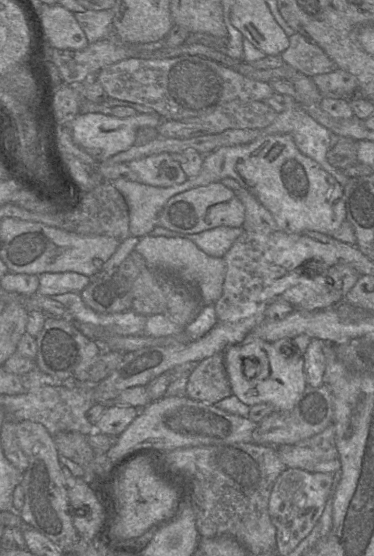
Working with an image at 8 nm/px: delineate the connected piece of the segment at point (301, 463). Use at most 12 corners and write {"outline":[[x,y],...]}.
{"outline":[[336,428],[276,450],[286,468],[312,472],[338,458]]}

